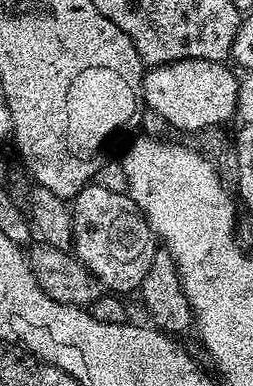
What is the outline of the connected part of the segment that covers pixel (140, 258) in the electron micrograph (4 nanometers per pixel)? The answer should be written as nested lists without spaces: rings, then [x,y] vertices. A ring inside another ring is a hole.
[[[89,183],[77,197],[71,198],[70,208],[74,223],[74,239],[72,249],[75,257],[91,271],[103,285],[105,290],[117,295],[135,294],[146,279],[146,271],[150,271],[150,263],[154,263],[154,255],[158,252],[158,238],[152,232],[152,226],[144,215],[144,210],[134,203],[127,192],[107,189],[104,185]]]

